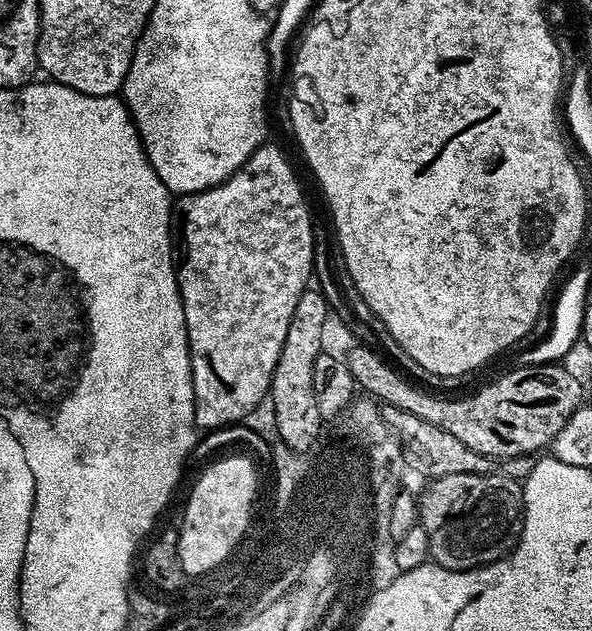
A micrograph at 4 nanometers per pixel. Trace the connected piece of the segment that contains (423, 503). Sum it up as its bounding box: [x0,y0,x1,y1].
[418,473,525,571]

